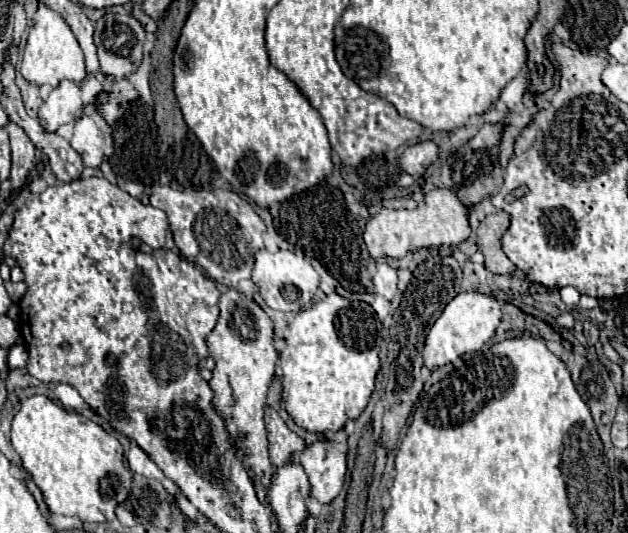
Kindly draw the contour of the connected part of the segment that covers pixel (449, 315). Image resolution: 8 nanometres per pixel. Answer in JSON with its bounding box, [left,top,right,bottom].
[424,290,502,370]

